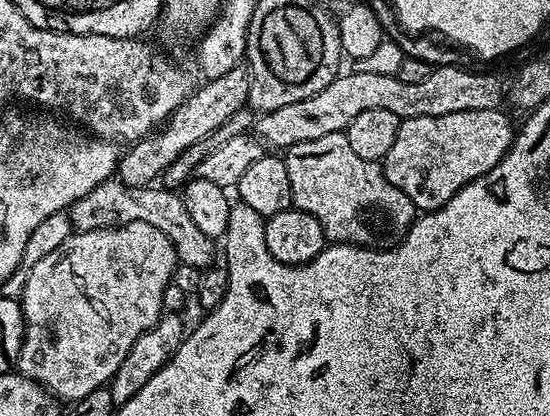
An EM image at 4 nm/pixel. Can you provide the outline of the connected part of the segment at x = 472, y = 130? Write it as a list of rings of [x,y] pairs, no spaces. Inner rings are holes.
[[[480,109],[479,111],[451,111],[447,115],[431,115],[430,117],[407,117],[399,127],[399,135],[395,135],[395,143],[391,151],[387,151],[383,168],[387,179],[411,199],[418,211],[428,211],[443,207],[467,183],[479,179],[489,173],[507,155],[513,146],[515,125],[501,109]]]

